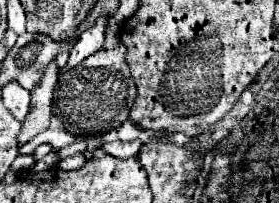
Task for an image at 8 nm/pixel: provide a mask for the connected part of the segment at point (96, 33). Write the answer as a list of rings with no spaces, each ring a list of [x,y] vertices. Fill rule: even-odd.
[[[101,17],[101,21],[97,21],[97,25],[93,25],[93,29],[87,29],[85,33],[79,35],[75,47],[71,49],[69,63],[65,65],[65,71],[77,67],[83,59],[87,59],[89,55],[93,55],[95,51],[99,51],[103,47],[105,27],[107,27],[107,17]]]

